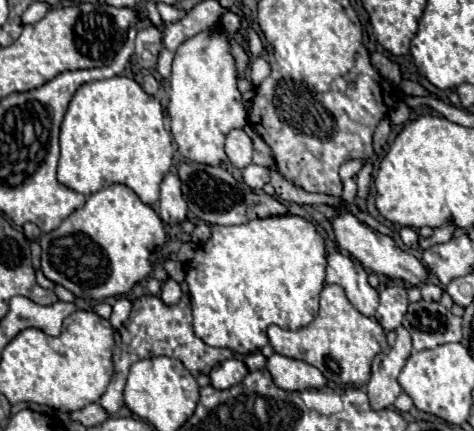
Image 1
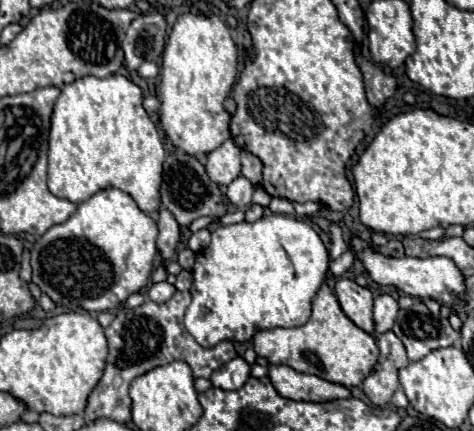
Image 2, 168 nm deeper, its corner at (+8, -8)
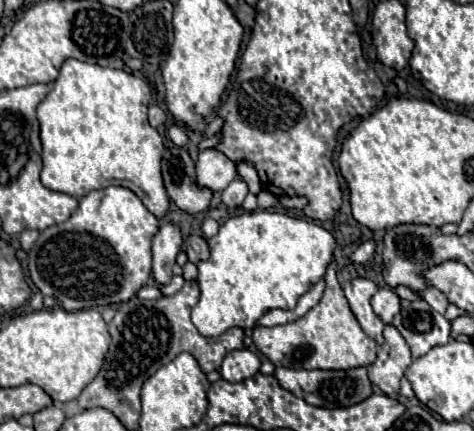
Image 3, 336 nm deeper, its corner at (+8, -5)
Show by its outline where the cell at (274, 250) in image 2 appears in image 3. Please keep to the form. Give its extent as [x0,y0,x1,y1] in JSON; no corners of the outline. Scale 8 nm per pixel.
[192,211,338,337]

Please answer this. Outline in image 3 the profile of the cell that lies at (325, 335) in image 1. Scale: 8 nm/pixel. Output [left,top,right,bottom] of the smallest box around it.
[254,263,378,369]

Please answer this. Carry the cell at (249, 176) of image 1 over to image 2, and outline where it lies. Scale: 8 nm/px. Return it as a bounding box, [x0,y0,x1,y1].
[226,176,254,210]

